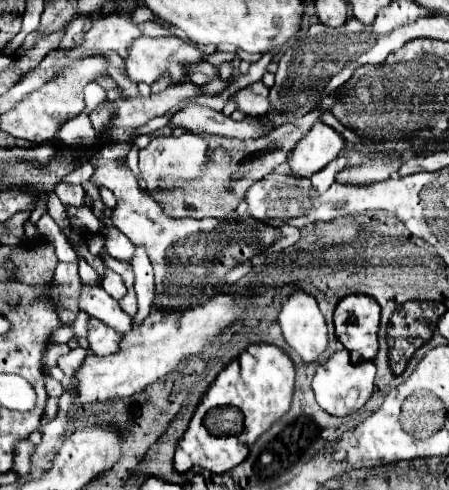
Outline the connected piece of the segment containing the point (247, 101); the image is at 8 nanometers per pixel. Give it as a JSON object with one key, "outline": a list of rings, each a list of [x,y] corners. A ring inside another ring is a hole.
{"outline":[[[263,81],[247,85],[245,89],[235,91],[229,95],[229,101],[237,105],[239,111],[245,115],[259,115],[267,111],[267,85]]]}

